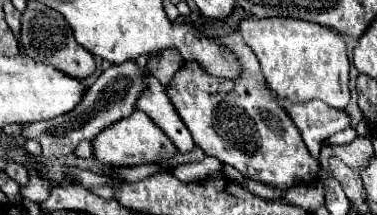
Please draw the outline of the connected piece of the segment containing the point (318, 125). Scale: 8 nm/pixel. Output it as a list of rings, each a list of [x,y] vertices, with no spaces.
[[[277,98],[283,108],[289,112],[291,120],[299,128],[309,154],[319,162],[321,142],[341,130],[351,126],[351,114],[345,110],[335,110],[319,100],[305,102],[305,104],[291,104],[289,100]]]

